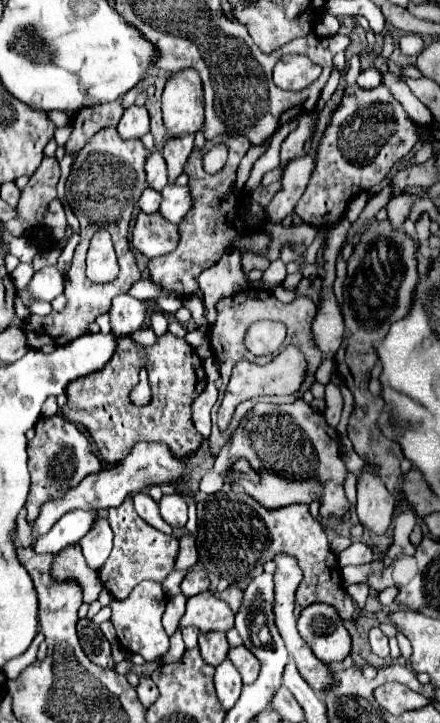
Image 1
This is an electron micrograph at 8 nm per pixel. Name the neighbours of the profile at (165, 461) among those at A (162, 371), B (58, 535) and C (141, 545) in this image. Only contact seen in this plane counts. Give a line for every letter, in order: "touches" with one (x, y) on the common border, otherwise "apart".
A: touches (147, 442)
B: touches (62, 516)
C: touches (120, 504)

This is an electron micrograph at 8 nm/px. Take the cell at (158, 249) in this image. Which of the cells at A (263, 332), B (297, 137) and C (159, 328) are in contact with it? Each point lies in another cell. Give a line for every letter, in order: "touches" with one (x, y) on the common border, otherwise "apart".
A: apart
B: apart
C: apart

